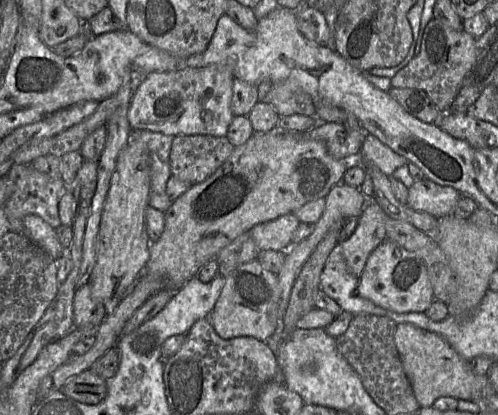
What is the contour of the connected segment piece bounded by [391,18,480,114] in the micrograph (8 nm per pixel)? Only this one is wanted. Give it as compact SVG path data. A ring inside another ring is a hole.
M433 18L424 30L419 53L391 78L391 86L423 90L441 114L447 113L462 87L462 80L474 65L479 52L476 38L472 35L465 30L454 30Z

